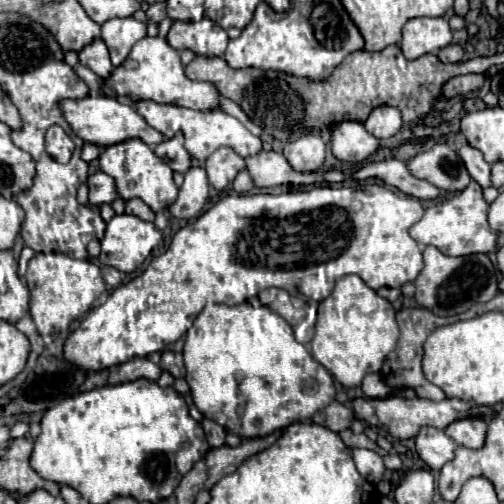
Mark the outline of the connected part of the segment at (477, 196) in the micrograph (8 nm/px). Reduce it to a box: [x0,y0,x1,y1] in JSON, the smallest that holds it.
[410,182,498,256]

